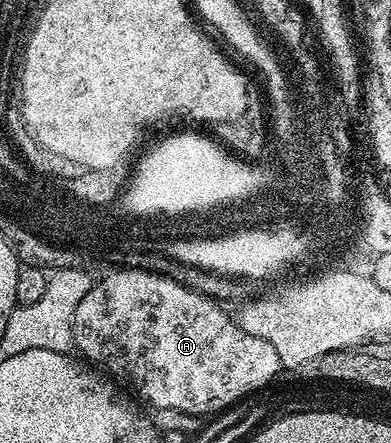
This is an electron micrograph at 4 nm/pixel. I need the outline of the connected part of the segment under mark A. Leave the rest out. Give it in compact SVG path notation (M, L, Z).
M121 267L109 272L101 282L98 280L91 285L75 309L73 344L86 362L102 365L97 367L106 374L114 373L109 375L122 386L130 385L147 404L153 405L154 410L174 408L198 415L217 413L243 400L248 393L259 392L282 372L275 347L271 347L267 339L247 335L230 314L228 317L224 313L226 310L218 302L145 269Z

